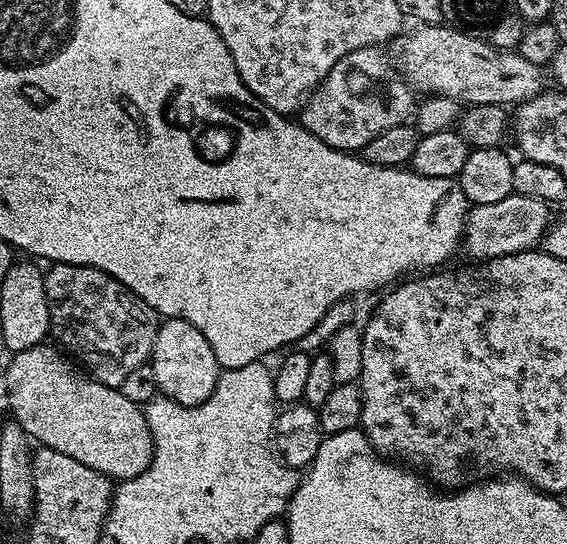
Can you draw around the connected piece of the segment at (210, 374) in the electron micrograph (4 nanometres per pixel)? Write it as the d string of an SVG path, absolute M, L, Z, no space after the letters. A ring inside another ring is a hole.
M166 318L158 326L151 366L155 369L158 392L164 398L188 407L199 405L211 397L219 374L217 358L211 345L207 345L207 337L203 337L203 333L199 333L199 329L185 319Z

